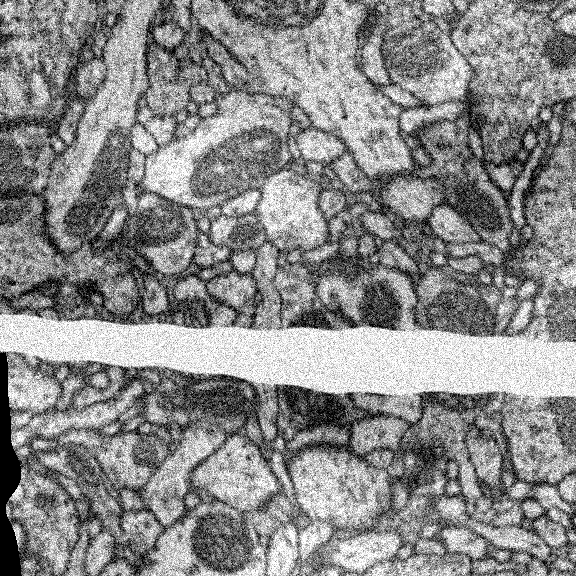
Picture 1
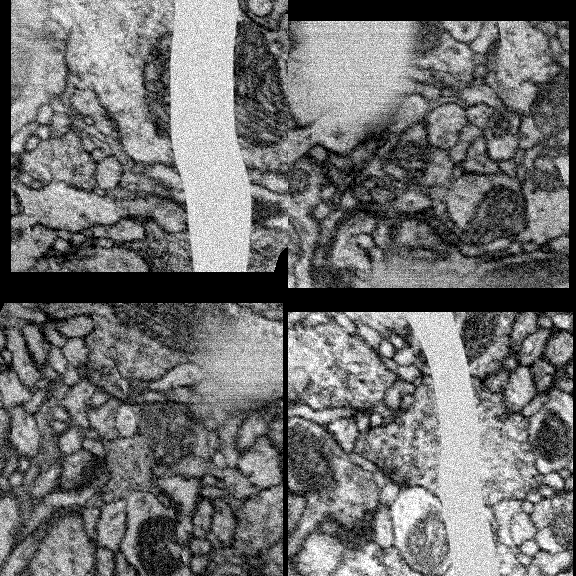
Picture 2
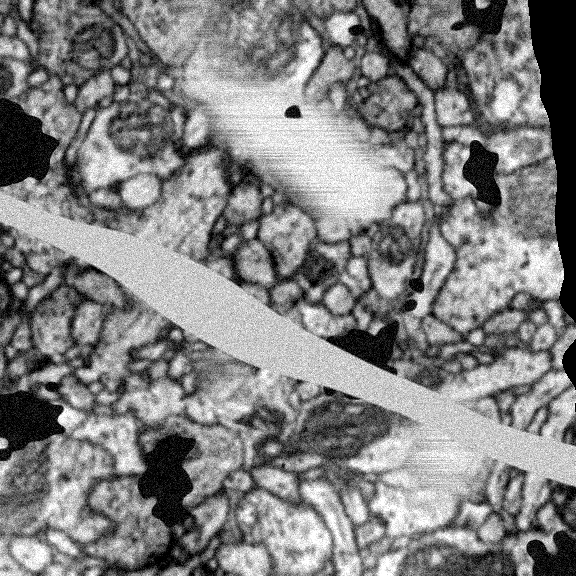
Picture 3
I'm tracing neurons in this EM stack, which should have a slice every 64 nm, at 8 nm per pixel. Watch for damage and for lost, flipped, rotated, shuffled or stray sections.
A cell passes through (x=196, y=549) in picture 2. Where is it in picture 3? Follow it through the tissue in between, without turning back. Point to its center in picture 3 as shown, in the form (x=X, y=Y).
(x=181, y=366)

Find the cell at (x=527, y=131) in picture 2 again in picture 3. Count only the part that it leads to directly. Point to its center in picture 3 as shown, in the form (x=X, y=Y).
(x=331, y=228)

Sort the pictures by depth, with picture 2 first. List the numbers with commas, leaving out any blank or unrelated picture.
2, 1, 3

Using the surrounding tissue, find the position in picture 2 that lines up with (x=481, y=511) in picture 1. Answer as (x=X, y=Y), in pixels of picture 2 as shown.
(x=51, y=408)

